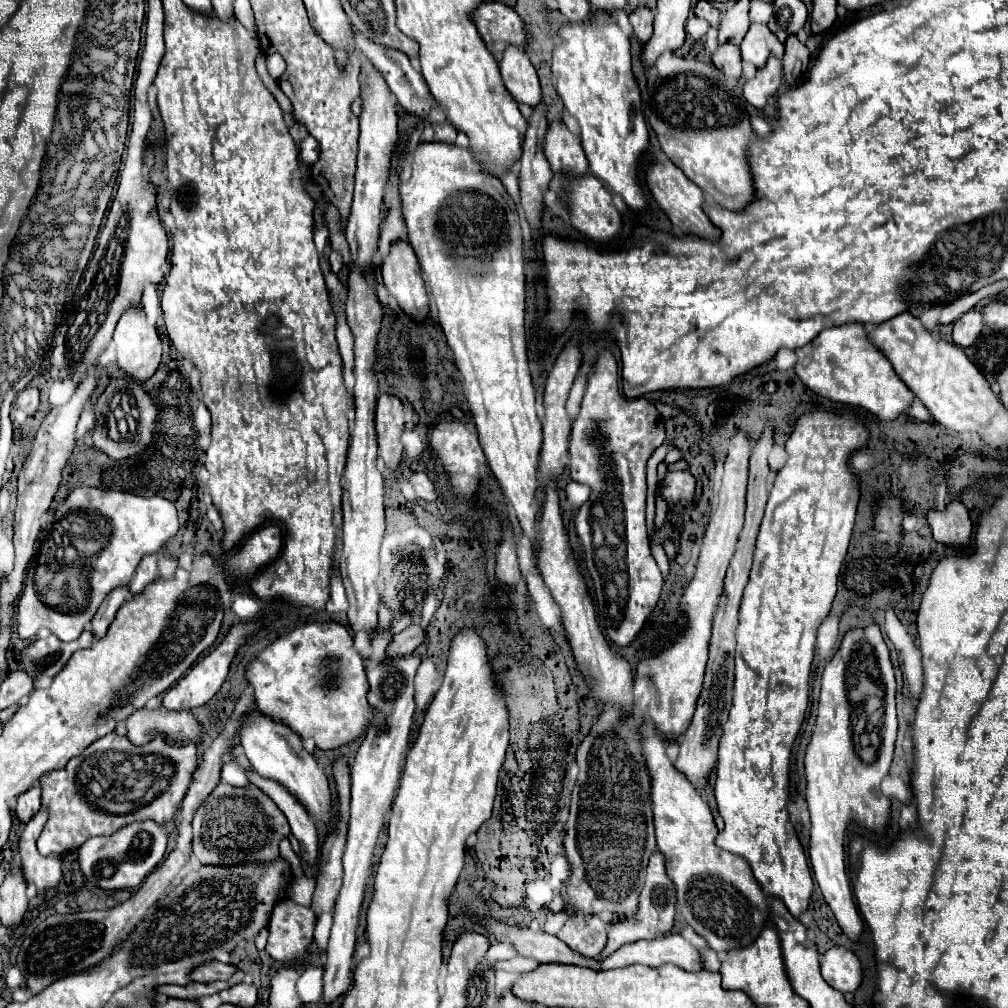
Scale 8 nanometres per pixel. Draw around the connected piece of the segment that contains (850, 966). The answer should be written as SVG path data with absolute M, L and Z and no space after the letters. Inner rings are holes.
M834 946L822 954L822 978L838 992L854 992L862 982L862 966L848 948Z

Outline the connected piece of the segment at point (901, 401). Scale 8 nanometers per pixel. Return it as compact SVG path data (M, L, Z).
M860 322L842 324L820 332L812 344L796 350L796 376L816 394L848 404L864 408L876 414L880 420L896 420L906 412L914 394L904 386L904 382L894 372L888 358L866 338L864 326Z

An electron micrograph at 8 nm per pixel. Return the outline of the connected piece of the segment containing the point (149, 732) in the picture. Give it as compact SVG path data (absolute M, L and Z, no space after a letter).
M162 708L136 710L136 714L128 716L126 728L128 728L126 734L128 740L136 746L150 742L156 734L164 734L172 742L186 744L190 740L196 740L196 736L200 736L202 732L200 724L194 720L194 716L188 710L168 712Z

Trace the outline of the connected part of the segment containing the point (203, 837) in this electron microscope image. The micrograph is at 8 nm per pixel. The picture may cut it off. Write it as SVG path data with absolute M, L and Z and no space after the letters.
M220 782L192 820L194 856L202 864L270 862L278 858L278 842L290 834L288 820L280 808L256 786L236 788Z

